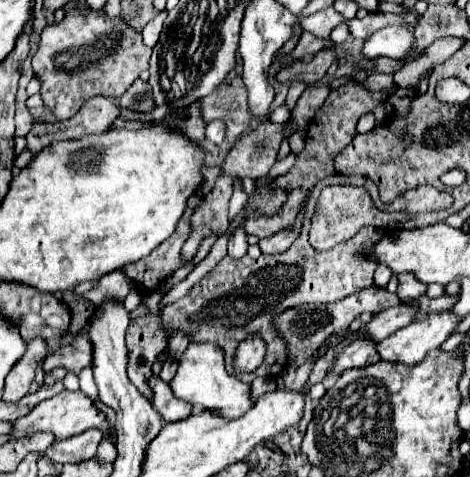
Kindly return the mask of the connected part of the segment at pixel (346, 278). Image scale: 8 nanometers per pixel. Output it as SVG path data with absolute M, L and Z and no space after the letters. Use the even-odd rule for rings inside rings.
M330 175L316 183L312 197L306 207L304 215L304 231L300 239L284 253L278 255L260 255L258 259L252 259L248 255L240 259L224 257L210 273L206 273L180 301L166 305L162 309L162 327L166 329L168 337L174 331L182 331L192 343L214 343L224 351L224 359L228 361L226 371L230 373L230 361L234 355L236 345L248 337L250 333L260 331L262 337L268 343L266 359L260 365L256 373L250 375L238 375L240 381L252 383L258 377L278 377L282 369L288 367L288 345L282 339L278 327L274 325L274 317L284 313L290 307L314 303L324 305L332 301L340 301L354 291L360 291L364 287L372 285L376 263L366 257L366 253L384 237L384 231L378 227L364 227L356 237L352 237L348 243L342 243L340 247L334 247L330 251L316 251L308 243L308 231L315 210L315 200L318 200L320 192L326 185L334 183L350 183L350 185L370 185L376 183L368 177L360 175ZM302 279L302 281L300 281Z

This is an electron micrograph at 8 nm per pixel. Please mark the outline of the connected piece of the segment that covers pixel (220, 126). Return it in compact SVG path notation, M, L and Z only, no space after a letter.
M213 120L206 126L205 137L219 145L225 138L226 126L222 120Z

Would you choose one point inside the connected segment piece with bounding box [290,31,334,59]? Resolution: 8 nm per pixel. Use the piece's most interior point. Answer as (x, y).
(308, 45)

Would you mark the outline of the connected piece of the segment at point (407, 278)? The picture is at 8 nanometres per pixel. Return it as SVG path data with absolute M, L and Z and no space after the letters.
M404 273L398 279L400 279L400 285L398 285L398 297L400 297L400 301L418 299L420 295L426 293L426 285L416 275Z

